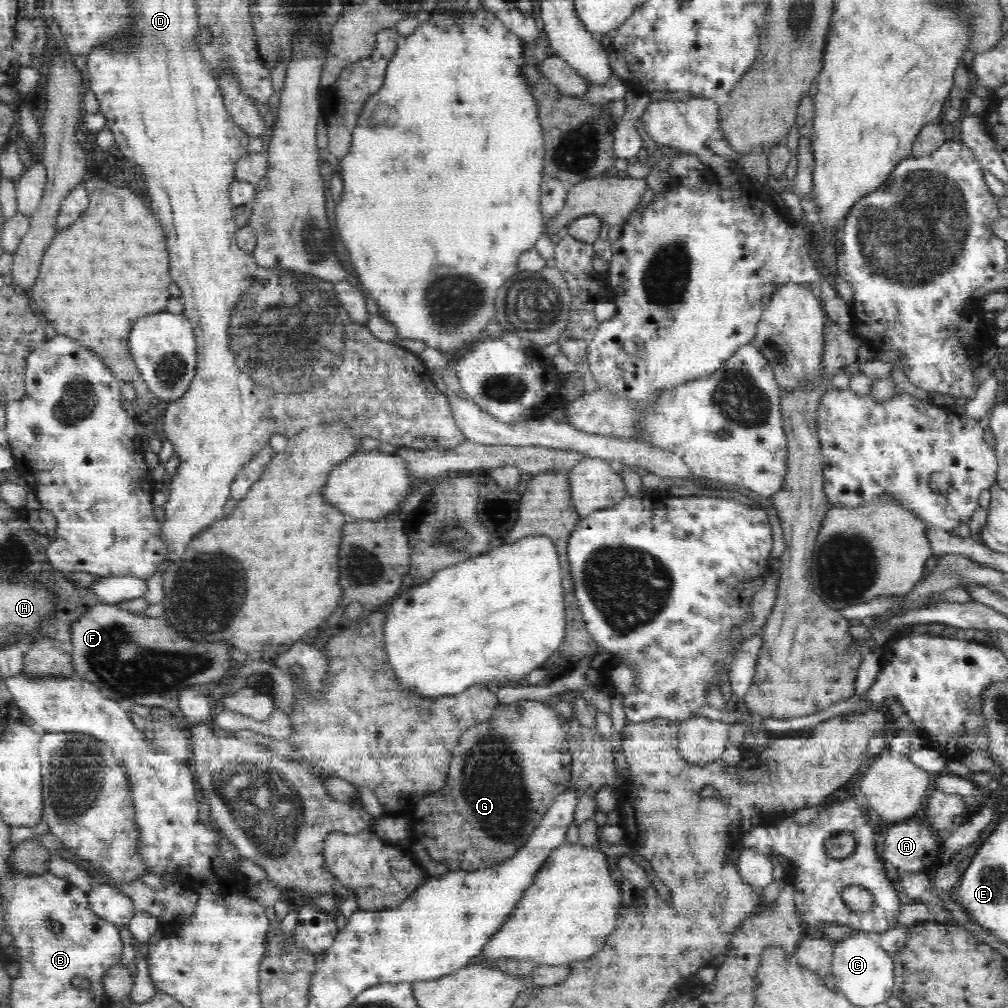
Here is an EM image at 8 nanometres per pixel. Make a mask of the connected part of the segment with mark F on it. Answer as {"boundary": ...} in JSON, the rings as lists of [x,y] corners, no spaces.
{"boundary":[[[98,604],[75,623],[71,624],[72,653],[71,661],[75,668],[75,675],[82,676],[82,680],[91,682],[100,689],[108,698],[120,700],[130,698],[136,694],[166,694],[170,688],[176,692],[182,686],[196,686],[206,684],[213,680],[218,683],[218,678],[230,669],[230,656],[228,656],[228,642],[196,642],[192,638],[184,637],[178,629],[172,628],[160,618],[142,618],[138,614],[120,609],[117,605]]]}

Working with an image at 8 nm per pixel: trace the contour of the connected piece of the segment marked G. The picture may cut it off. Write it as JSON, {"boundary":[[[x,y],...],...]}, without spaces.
{"boundary":[[[518,700],[511,704],[498,706],[490,719],[468,727],[468,730],[459,738],[452,751],[448,784],[445,784],[432,795],[425,796],[415,804],[415,812],[412,814],[415,841],[419,842],[422,848],[428,852],[428,859],[432,858],[434,862],[446,864],[450,871],[466,870],[468,872],[476,872],[476,870],[482,868],[492,868],[512,858],[528,842],[528,837],[536,830],[540,818],[550,808],[550,804],[554,802],[554,799],[566,789],[569,789],[572,755],[567,750],[568,743],[566,743],[566,735],[564,735],[563,720],[559,717],[557,711],[552,708],[551,703],[543,703],[539,700]]]}

